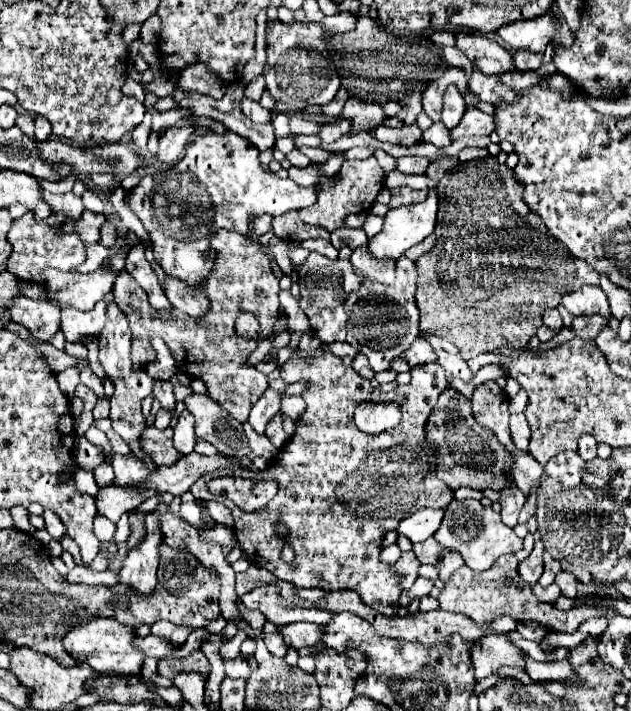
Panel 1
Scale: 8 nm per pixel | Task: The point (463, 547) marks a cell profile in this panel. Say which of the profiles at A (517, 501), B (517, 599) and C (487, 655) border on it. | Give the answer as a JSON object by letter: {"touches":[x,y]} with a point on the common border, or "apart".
{"A":{"touches":[504,522]},"B":{"touches":[490,566]},"C":"apart"}

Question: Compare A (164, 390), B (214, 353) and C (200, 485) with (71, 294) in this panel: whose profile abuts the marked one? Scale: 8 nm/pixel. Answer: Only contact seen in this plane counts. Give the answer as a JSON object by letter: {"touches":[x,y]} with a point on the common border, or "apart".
{"A":"apart","B":{"touches":[115,282]},"C":"apart"}

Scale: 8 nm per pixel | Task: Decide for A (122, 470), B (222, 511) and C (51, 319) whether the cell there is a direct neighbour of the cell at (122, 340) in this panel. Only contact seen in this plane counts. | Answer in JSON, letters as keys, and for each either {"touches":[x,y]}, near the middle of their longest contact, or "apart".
{"A":{"touches":[142,461]},"B":"apart","C":"apart"}

